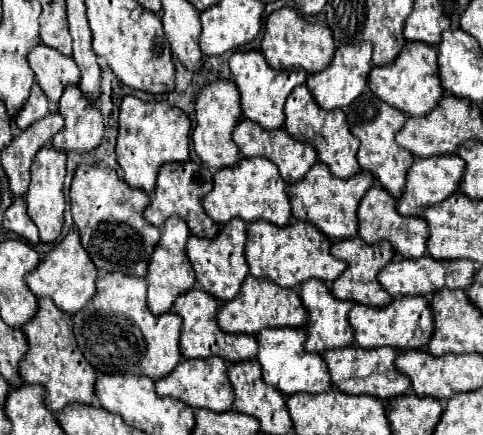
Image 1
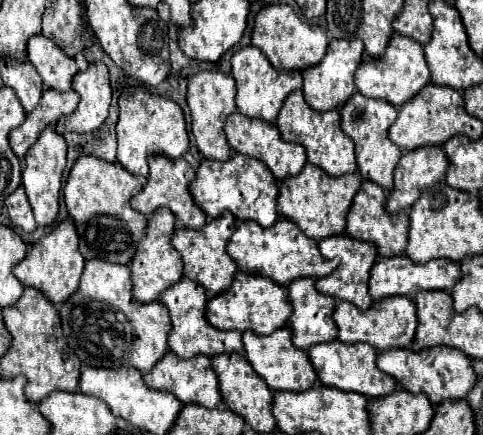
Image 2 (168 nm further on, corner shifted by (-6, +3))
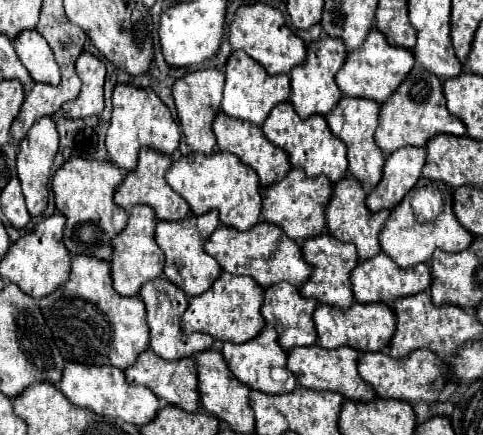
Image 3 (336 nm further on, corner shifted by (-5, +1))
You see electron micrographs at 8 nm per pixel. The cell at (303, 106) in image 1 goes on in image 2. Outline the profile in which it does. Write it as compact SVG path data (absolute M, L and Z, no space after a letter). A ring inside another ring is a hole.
M302 91L290 93L288 101L284 101L284 109L280 111L280 117L276 119L276 127L280 129L280 135L284 141L300 143L306 149L308 161L324 169L328 175L348 175L358 169L356 157L354 157L354 141L340 129L340 111L316 111L312 109Z

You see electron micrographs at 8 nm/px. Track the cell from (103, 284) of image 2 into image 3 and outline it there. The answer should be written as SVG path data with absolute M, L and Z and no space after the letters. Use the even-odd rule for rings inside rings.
M75 255L67 283L39 299L39 309L51 329L53 341L65 361L87 365L113 365L119 369L135 363L137 355L147 349L145 307L139 297L115 295L111 287L109 263L91 255Z

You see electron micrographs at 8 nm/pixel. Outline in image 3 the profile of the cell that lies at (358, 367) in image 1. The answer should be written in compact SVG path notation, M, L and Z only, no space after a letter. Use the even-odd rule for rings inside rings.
M319 345L293 347L291 351L287 351L287 369L297 377L301 387L335 391L341 393L345 399L353 401L371 401L375 399L375 393L371 391L371 387L361 383L357 373L357 357L359 353L351 351L351 347L339 347L339 349L323 349Z

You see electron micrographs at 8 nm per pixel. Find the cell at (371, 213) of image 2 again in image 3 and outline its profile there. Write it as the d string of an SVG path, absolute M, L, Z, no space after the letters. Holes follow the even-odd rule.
M341 179L335 183L331 201L325 207L325 219L327 219L327 229L331 235L335 235L339 241L349 241L357 247L359 261L371 259L371 255L381 253L379 247L379 231L383 229L383 223L387 221L389 211L379 211L379 213L369 213L365 207L365 191L357 183L357 179Z

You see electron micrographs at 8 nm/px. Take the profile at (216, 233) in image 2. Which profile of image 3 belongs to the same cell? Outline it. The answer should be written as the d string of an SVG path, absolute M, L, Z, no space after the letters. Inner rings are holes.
M207 211L203 215L189 215L181 221L159 221L155 227L155 241L165 255L163 275L173 285L183 289L187 293L187 297L195 297L195 295L201 295L203 291L207 291L221 273L219 263L215 263L215 259L211 259L203 251L203 243L207 241L207 235L211 235L211 231L215 231L215 227L219 227L217 211Z

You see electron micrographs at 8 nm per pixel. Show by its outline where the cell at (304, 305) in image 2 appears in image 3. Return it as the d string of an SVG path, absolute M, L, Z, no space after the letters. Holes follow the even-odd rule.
M283 281L265 289L261 315L265 323L275 327L279 345L289 351L297 345L315 343L315 325L311 323L313 307L317 307L315 299L299 297L295 285Z

